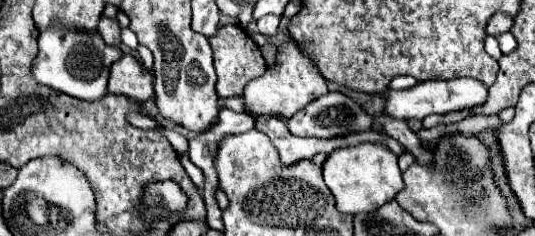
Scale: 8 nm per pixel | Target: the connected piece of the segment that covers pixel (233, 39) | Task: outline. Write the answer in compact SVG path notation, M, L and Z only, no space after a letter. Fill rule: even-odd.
M221 26L215 36L209 38L211 50L213 50L213 60L215 60L215 70L217 70L217 94L221 98L229 96L241 96L245 84L265 72L265 60L261 56L259 46L251 40L251 36L239 28L239 26Z

